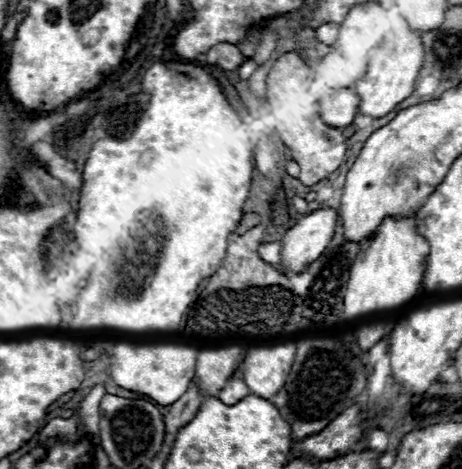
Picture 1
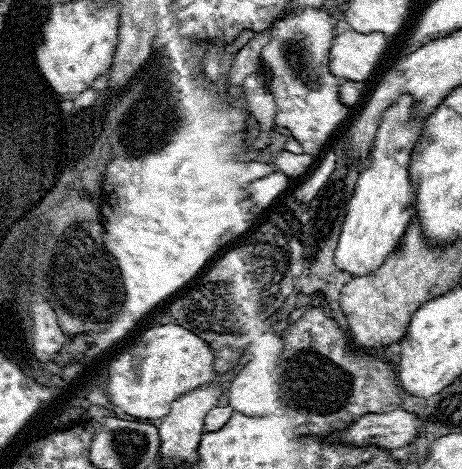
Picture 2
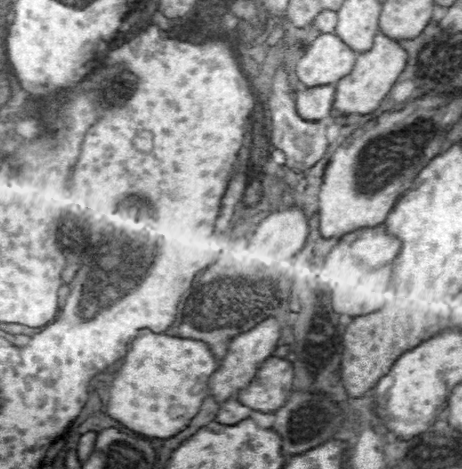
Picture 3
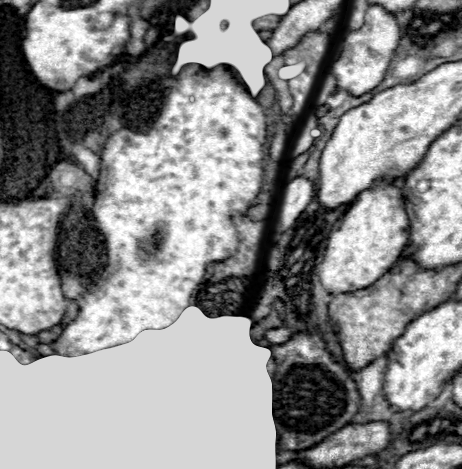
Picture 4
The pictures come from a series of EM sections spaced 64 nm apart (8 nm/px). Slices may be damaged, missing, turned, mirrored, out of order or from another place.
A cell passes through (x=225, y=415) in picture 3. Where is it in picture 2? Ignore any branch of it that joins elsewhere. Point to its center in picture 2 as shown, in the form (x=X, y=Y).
(x=220, y=416)

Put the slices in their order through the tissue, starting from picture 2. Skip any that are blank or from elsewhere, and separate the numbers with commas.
2, 4, 1, 3

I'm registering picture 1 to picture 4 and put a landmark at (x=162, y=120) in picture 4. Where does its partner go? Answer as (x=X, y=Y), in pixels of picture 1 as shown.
(x=145, y=131)

